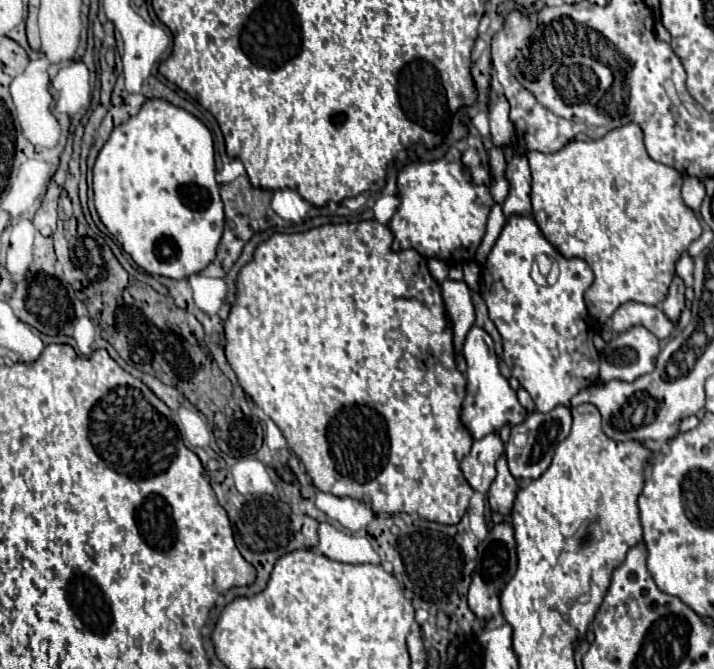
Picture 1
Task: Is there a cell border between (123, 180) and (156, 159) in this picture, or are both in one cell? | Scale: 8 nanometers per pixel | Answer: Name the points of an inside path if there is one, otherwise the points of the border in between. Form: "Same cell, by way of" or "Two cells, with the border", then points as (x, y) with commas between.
Same cell, by way of (138, 163)

